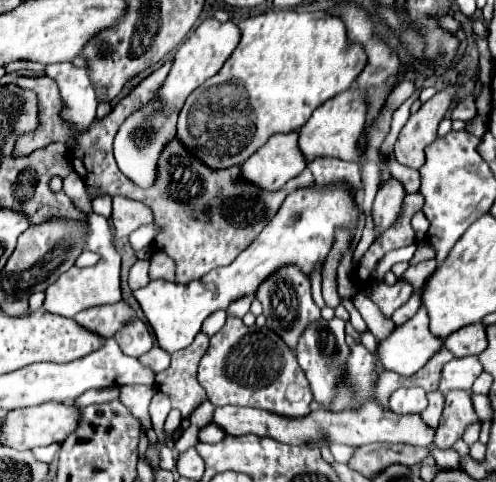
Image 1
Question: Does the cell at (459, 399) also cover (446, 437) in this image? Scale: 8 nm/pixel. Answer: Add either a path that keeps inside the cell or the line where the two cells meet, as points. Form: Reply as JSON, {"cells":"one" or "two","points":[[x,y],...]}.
{"cells":"one","points":[[453,418]]}

